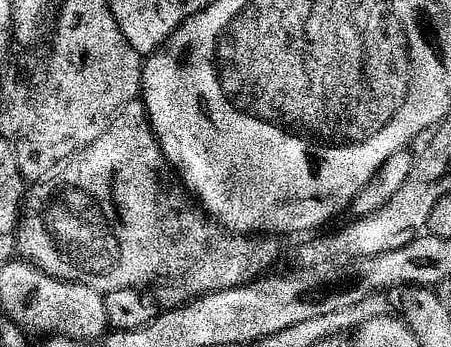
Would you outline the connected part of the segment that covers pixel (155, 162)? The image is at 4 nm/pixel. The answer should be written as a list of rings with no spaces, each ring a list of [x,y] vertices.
[[[143,100],[126,103],[94,143],[60,162],[59,173],[60,177],[49,175],[27,190],[16,231],[16,247],[23,260],[60,281],[96,283],[99,277],[105,277],[109,286],[139,290],[155,281],[169,281],[192,293],[188,295],[203,295],[259,279],[280,257],[280,245],[276,242],[279,240],[275,236],[233,233],[206,216],[164,158]]]

